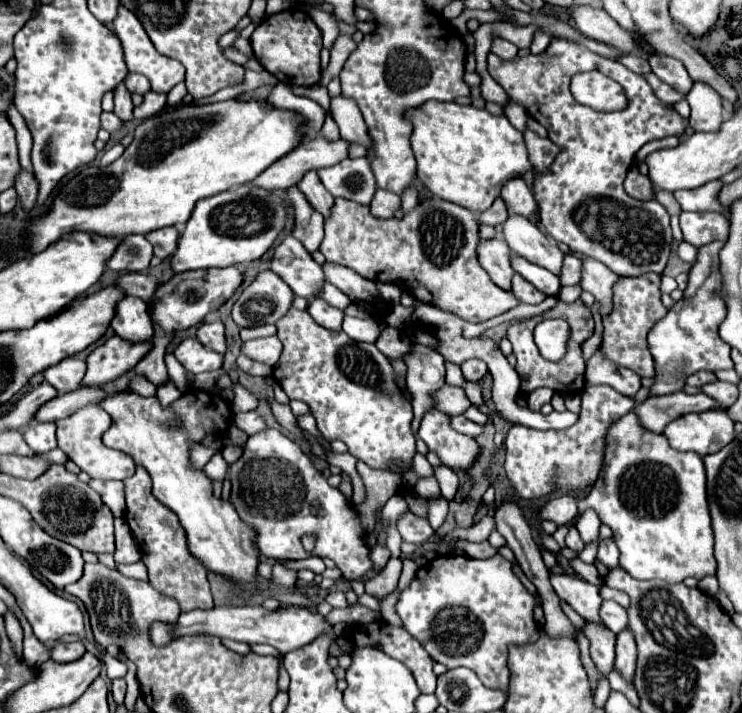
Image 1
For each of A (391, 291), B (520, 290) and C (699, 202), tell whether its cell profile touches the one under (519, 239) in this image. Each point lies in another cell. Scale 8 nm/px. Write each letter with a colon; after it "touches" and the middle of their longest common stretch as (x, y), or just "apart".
A: apart
B: apart
C: apart

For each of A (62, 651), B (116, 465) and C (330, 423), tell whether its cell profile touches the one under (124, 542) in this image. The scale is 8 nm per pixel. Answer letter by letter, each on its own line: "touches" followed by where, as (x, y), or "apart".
A: apart
B: apart
C: apart

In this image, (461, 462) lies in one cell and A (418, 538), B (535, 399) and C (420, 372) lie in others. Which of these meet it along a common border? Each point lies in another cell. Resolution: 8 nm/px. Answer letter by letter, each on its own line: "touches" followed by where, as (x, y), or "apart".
A: apart
B: apart
C: touches (421, 419)

